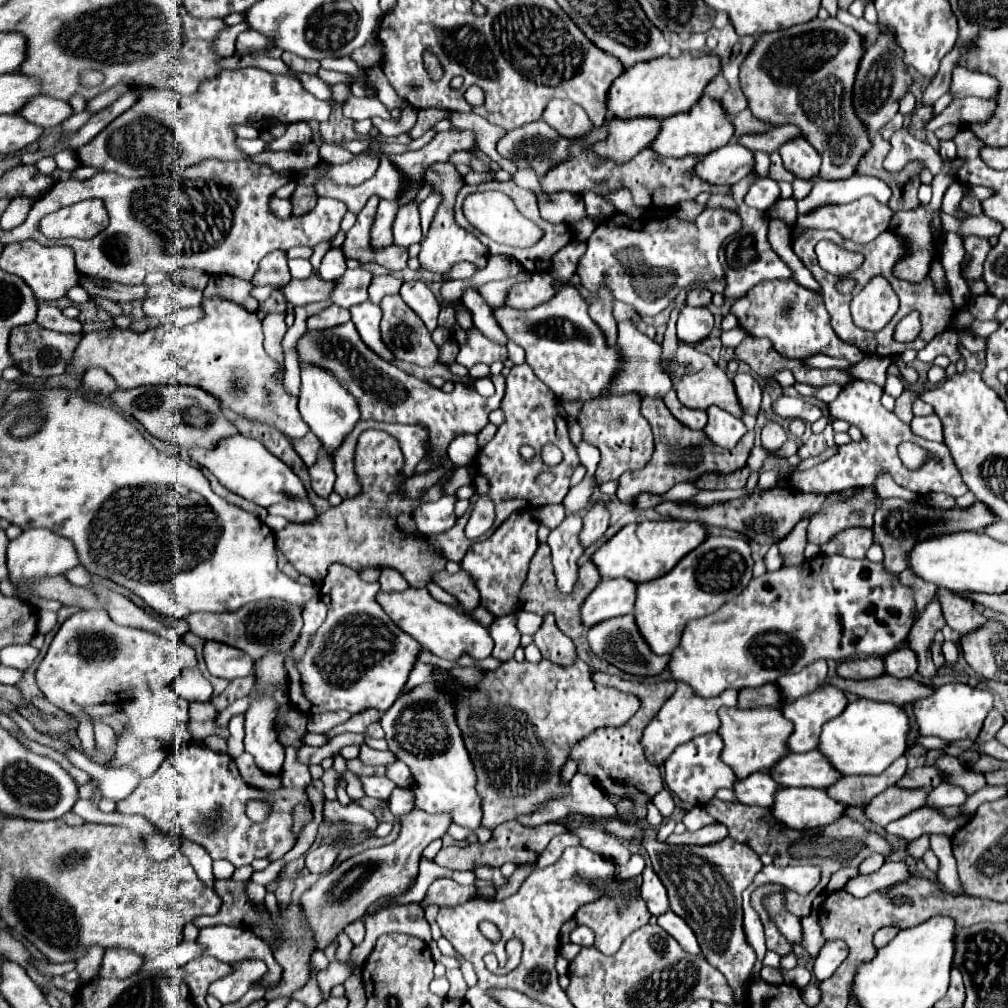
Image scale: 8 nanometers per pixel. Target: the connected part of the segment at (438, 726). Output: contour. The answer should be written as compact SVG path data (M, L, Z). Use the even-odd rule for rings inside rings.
M426 681L424 685L412 689L410 693L400 695L396 703L382 715L380 723L382 723L382 729L386 731L386 741L388 741L390 751L410 767L410 773L414 779L414 785L412 785L414 807L422 809L424 813L450 813L454 823L468 827L468 829L476 829L482 819L482 809L480 809L480 797L474 789L474 767L462 743L460 729L454 719L452 701L448 695L440 691L438 683Z

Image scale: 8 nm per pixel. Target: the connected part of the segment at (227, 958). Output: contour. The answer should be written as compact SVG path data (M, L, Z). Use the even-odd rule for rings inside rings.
M212 925L212 927L200 929L196 941L204 945L204 953L202 953L204 957L214 957L222 963L242 961L246 957L262 959L268 965L268 973L260 983L278 985L282 977L282 967L278 967L270 947L262 939L256 939L256 935L248 929Z

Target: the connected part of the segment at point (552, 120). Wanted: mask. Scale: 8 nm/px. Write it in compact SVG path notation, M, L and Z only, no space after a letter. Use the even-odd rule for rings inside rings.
M552 99L546 105L542 119L564 137L582 137L594 127L588 121L586 111L580 105L574 105L574 101L566 99Z

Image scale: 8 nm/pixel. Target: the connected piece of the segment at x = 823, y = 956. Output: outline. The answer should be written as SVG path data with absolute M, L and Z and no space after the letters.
M828 941L818 957L814 959L814 975L818 981L826 981L836 969L838 965L846 959L848 955L848 947L844 941Z

